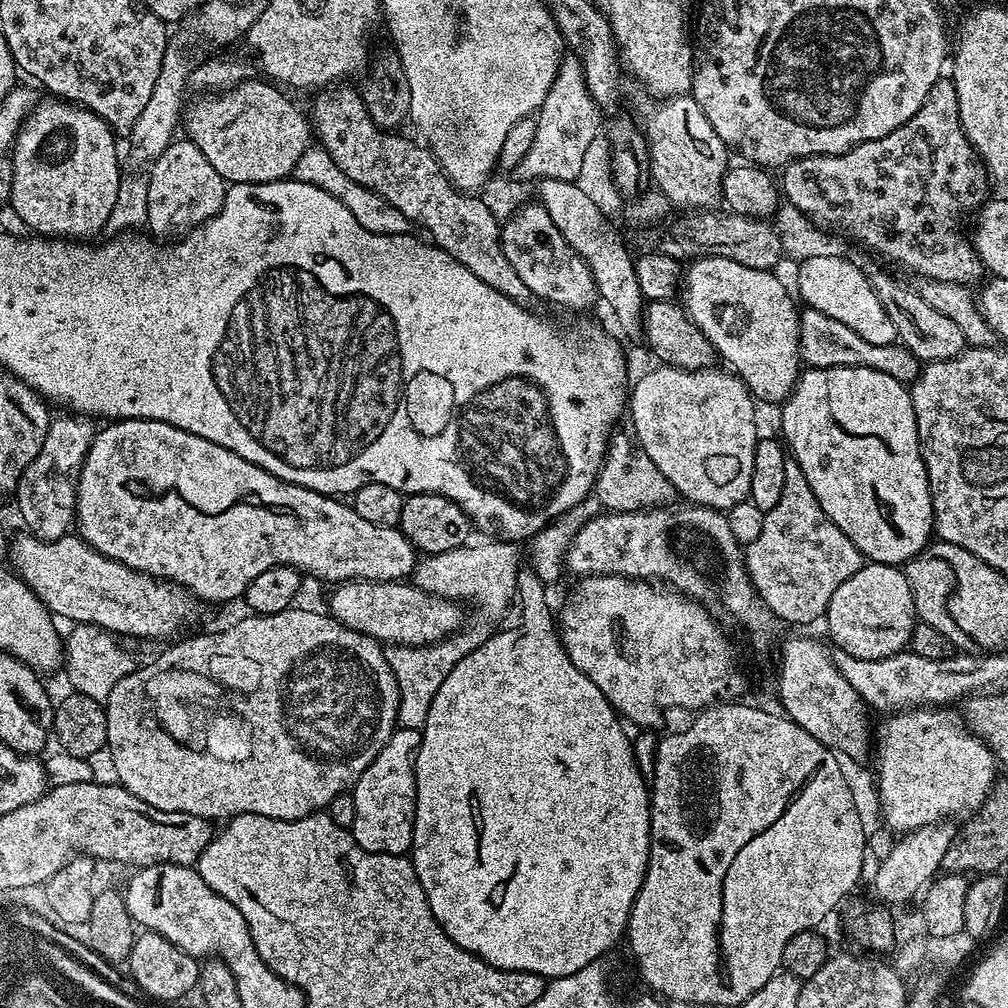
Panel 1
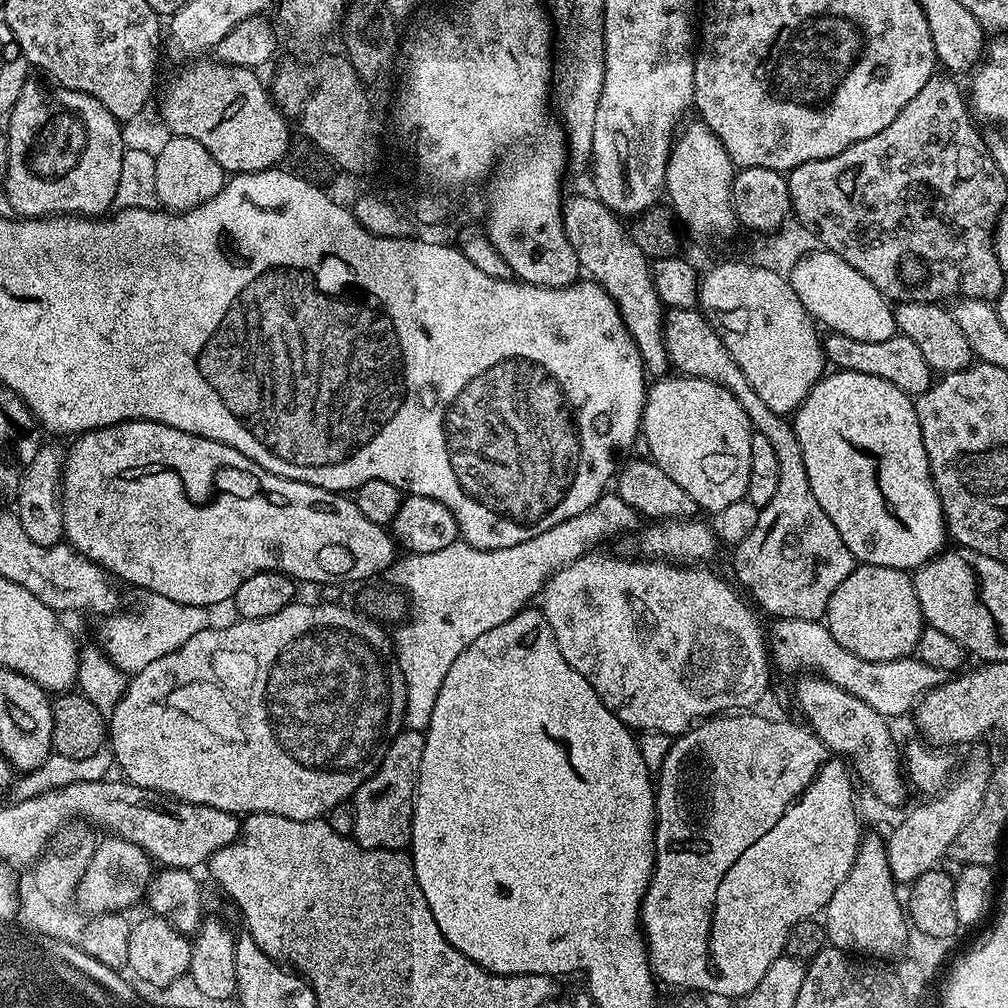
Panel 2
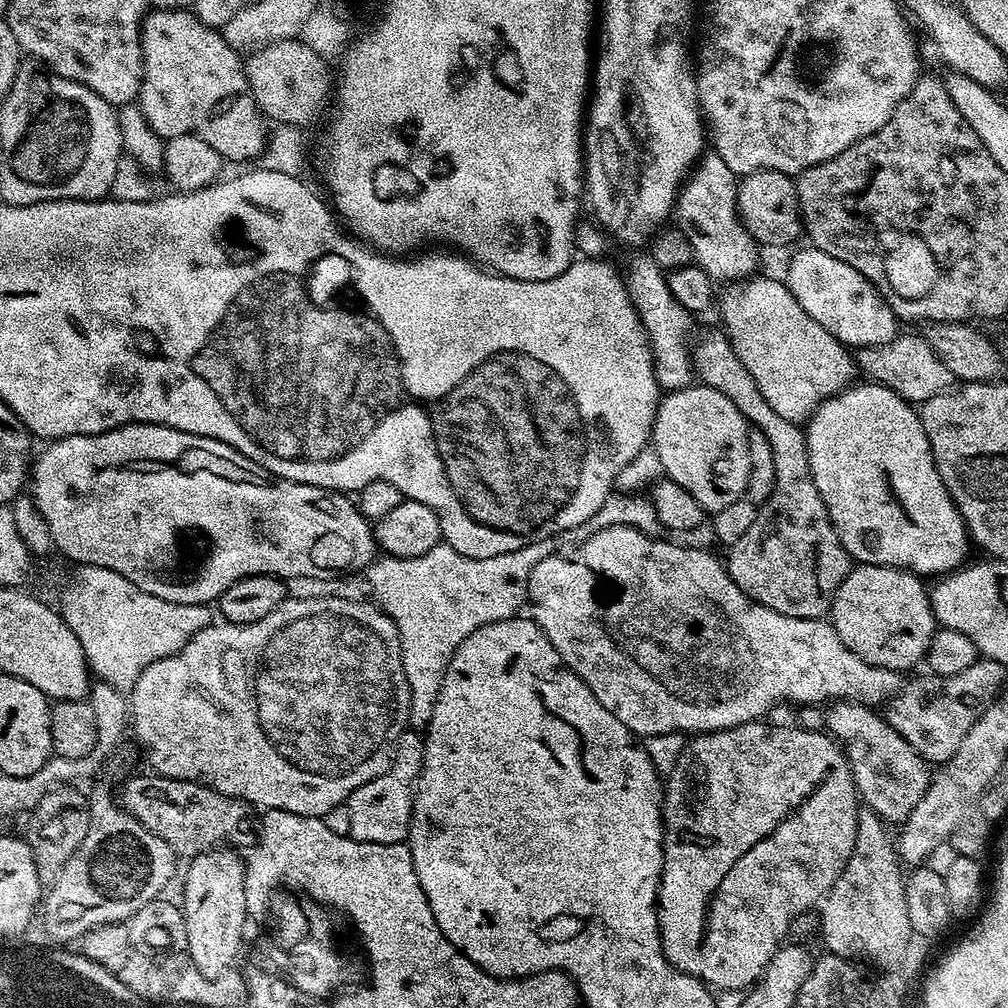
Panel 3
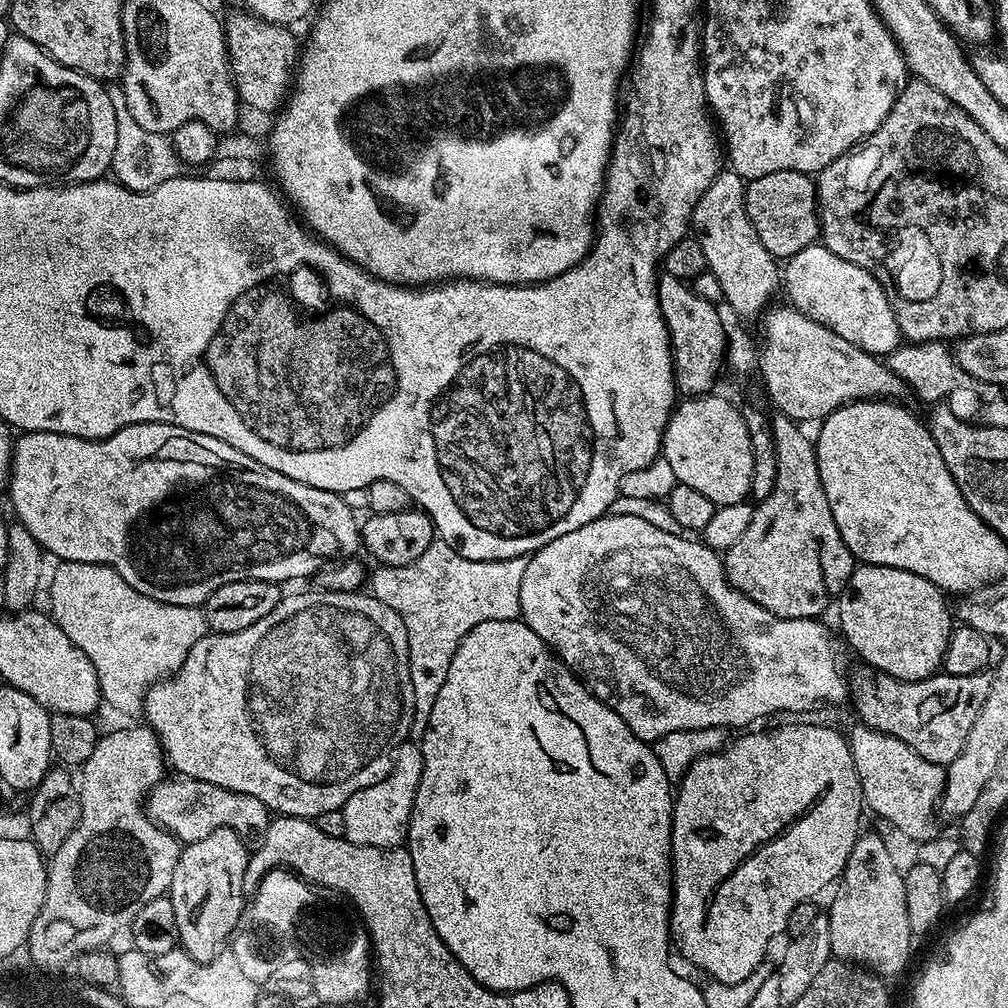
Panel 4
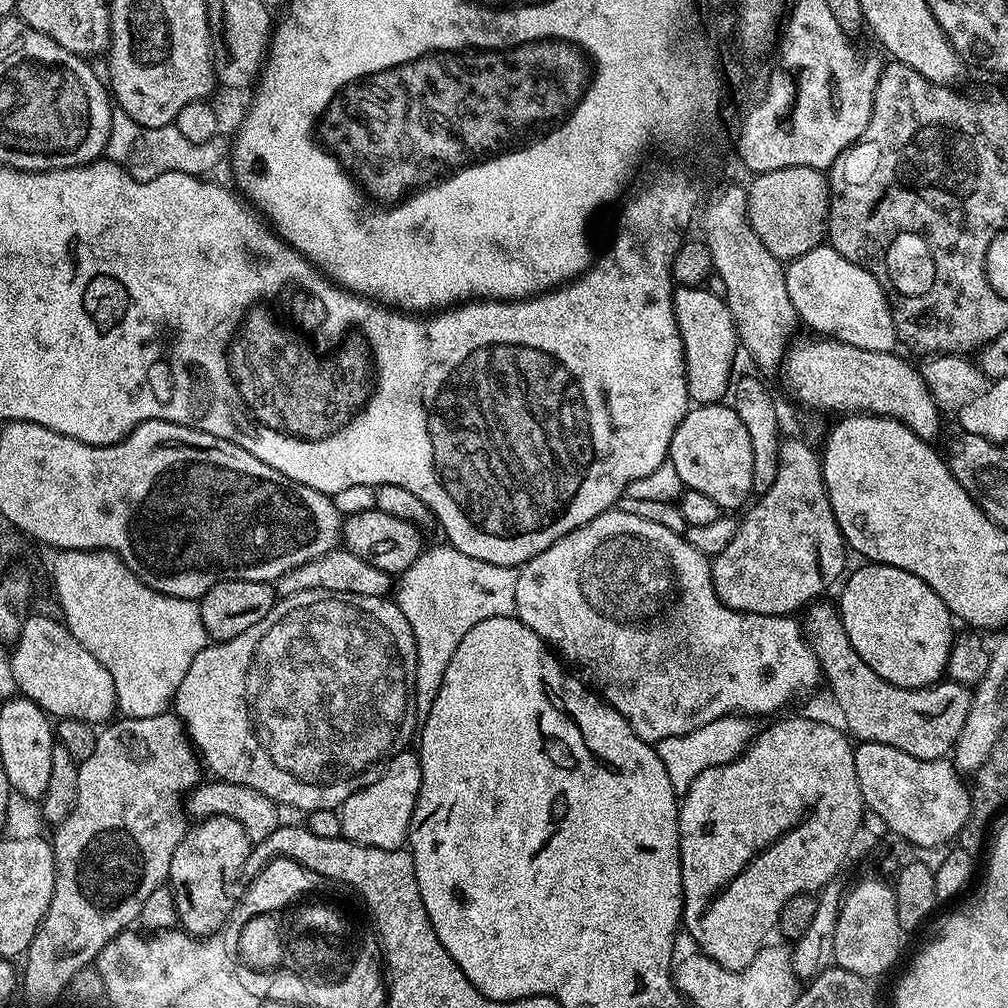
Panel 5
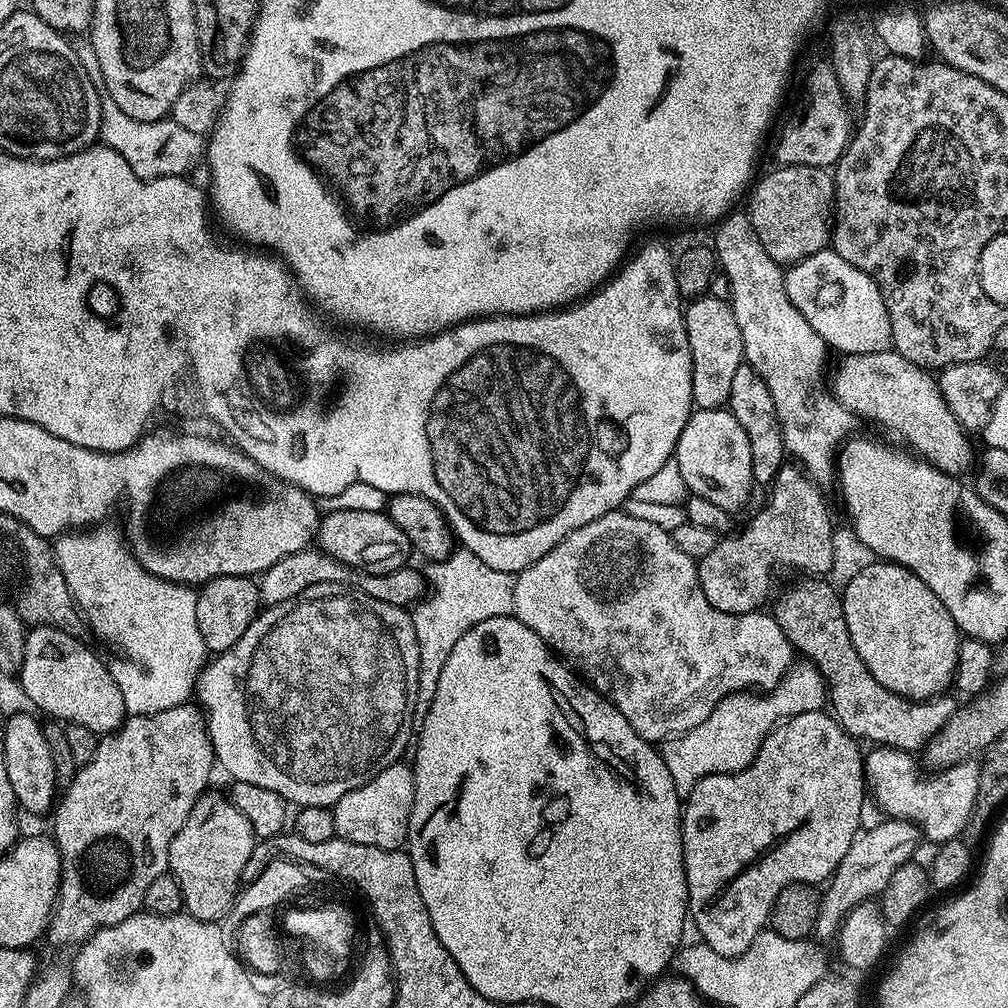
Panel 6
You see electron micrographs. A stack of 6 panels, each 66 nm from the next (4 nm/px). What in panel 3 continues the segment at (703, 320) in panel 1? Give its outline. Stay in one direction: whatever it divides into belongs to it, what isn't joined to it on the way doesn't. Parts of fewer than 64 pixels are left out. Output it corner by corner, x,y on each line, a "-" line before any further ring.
756,274
743,282
729,283
725,288
728,289
724,293
719,293
718,308
720,304
720,316
724,319
722,324
734,354
742,358
742,366
746,366
746,370
750,370
750,378
758,382
762,398
766,398
766,402
770,402
771,408
782,414
782,418
807,421
822,401
838,395
857,379
858,369
853,353
838,338
834,338
830,330
818,326
818,322
814,322
814,318
810,318
802,306
798,306
798,298
790,294
785,281
772,281

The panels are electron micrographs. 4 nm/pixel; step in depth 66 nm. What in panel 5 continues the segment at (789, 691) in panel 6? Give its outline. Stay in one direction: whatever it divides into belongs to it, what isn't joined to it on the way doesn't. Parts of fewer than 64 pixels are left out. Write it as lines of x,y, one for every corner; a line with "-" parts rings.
743,714
723,716
693,732
687,732
674,738
662,738
655,741
654,747
658,758
662,758
662,766
666,766
666,774
670,774
670,786
678,794
687,792
690,782
702,774
702,770
710,770
714,766
722,766
734,762
748,749
754,739
753,721

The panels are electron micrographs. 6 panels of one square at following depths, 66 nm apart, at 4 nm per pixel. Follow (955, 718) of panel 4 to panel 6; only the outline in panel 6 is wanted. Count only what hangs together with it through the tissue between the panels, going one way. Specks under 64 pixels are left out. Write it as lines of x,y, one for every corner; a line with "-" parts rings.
800,578
780,597
777,595
774,615
778,626
782,626
793,649
799,655
801,652
807,663
816,665
826,685
831,715
853,738
860,742
873,740
873,745
899,748
902,752
919,753
942,730
942,726
950,722
958,707
957,697
941,694
930,700
908,700
886,690
886,686
866,670
866,662
858,658
858,650
854,650
854,642
850,642
850,630
846,630
841,593
824,580
827,579

